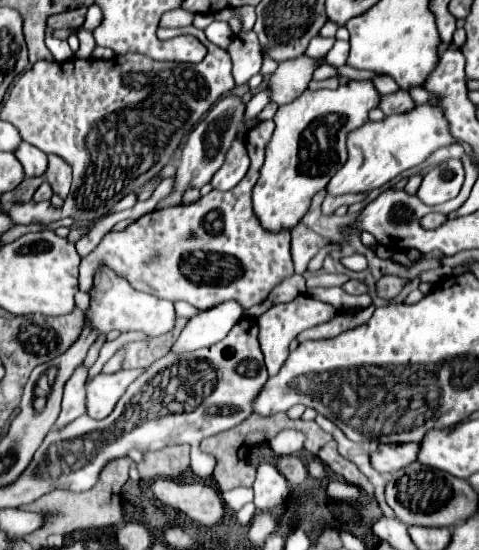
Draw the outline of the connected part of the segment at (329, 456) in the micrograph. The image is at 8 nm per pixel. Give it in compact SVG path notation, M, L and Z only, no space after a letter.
M331 440L329 444L325 444L325 446L319 450L317 458L319 458L333 474L345 478L345 480L351 482L351 484L357 484L361 490L365 490L365 494L373 496L373 490L375 490L373 484L363 476L363 472L361 472L359 468L355 468L355 464L351 464L349 460L345 460L345 458L337 452L335 440Z

